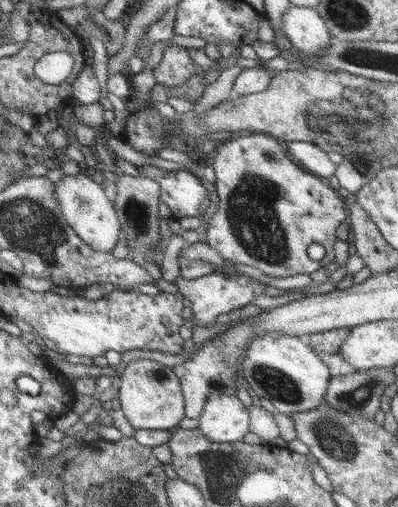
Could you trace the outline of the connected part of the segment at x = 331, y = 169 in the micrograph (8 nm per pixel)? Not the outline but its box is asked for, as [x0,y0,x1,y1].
[284,141,336,180]

